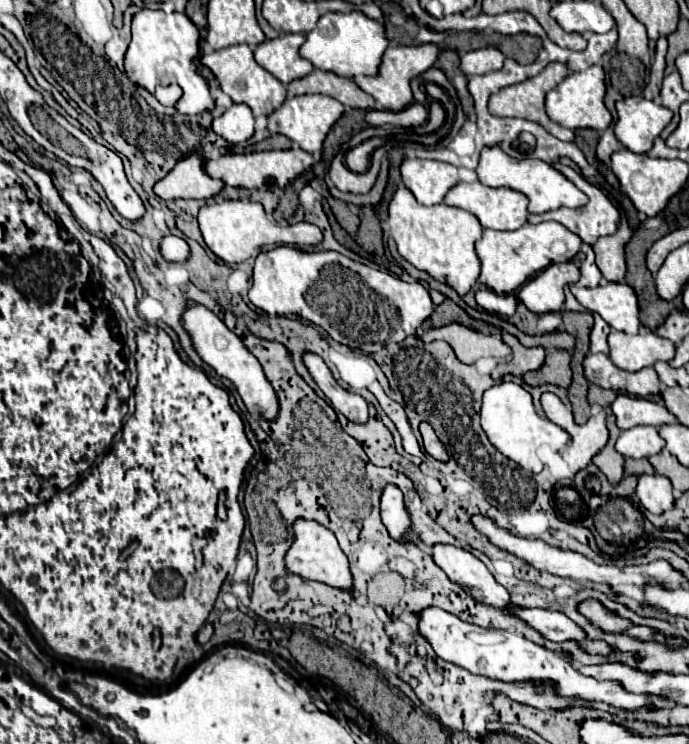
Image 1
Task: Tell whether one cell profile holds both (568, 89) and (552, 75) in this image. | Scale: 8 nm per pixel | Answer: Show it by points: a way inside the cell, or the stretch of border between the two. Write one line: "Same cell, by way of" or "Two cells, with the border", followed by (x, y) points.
Two cells, with the border (570, 71), (570, 74), (558, 86), (548, 91), (545, 98), (545, 108), (547, 116), (553, 122), (557, 122), (557, 124), (576, 132)

